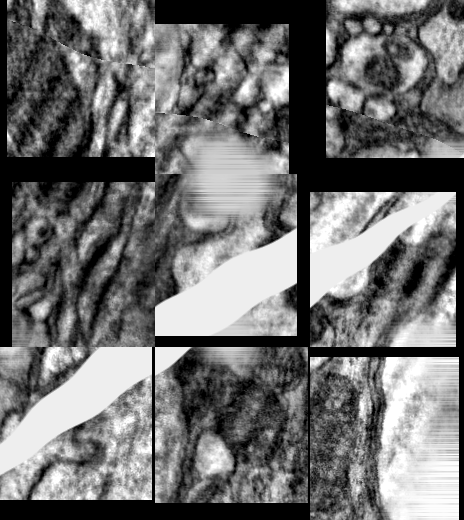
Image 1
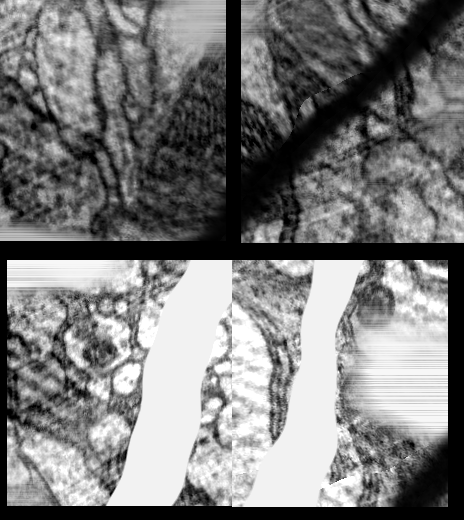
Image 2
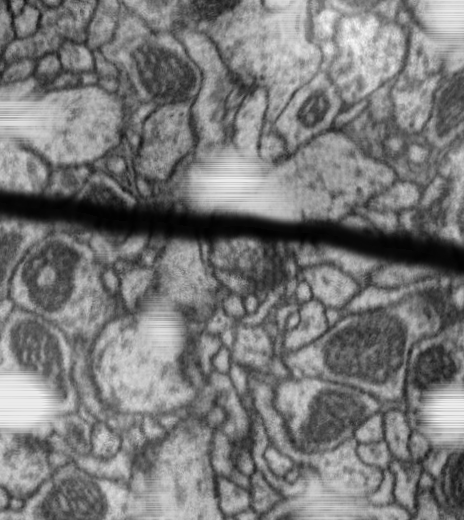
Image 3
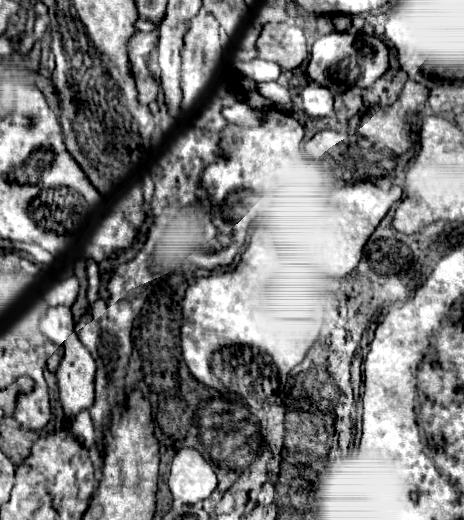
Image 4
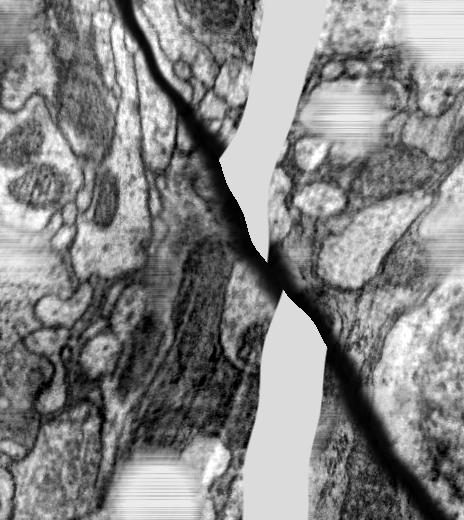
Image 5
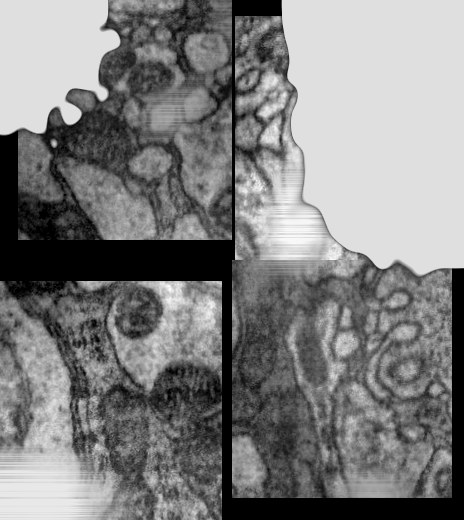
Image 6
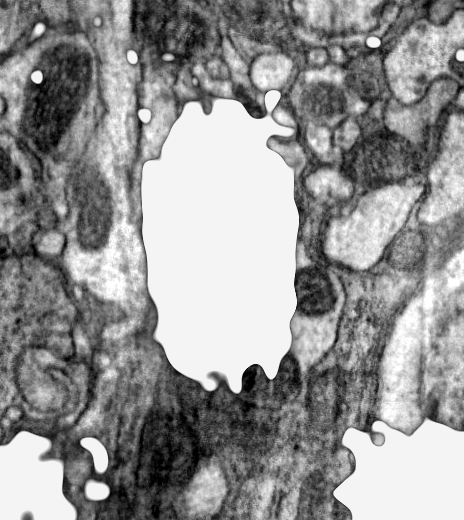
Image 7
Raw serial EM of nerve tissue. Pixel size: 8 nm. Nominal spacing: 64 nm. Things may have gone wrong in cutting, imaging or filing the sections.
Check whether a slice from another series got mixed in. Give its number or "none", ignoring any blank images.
3

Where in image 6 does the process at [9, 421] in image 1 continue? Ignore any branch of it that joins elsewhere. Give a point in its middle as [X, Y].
[383, 471]

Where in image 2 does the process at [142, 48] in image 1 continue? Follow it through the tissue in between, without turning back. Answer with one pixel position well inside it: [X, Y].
[139, 54]

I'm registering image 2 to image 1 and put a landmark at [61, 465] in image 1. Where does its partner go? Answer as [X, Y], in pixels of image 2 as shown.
[403, 185]

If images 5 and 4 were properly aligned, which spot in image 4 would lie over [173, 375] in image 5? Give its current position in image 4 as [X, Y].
[140, 392]

